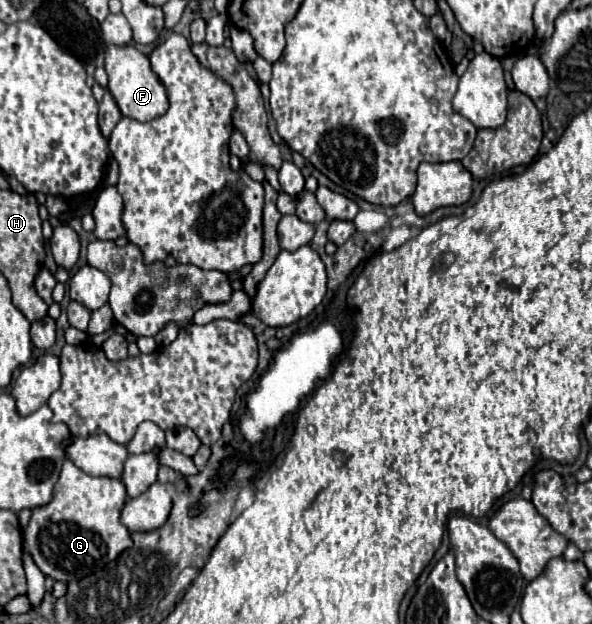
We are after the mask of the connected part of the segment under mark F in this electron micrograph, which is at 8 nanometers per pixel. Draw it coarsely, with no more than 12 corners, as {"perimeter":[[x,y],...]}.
{"perimeter":[[107,44],[107,88],[123,116],[149,122],[167,94],[147,56]]}

